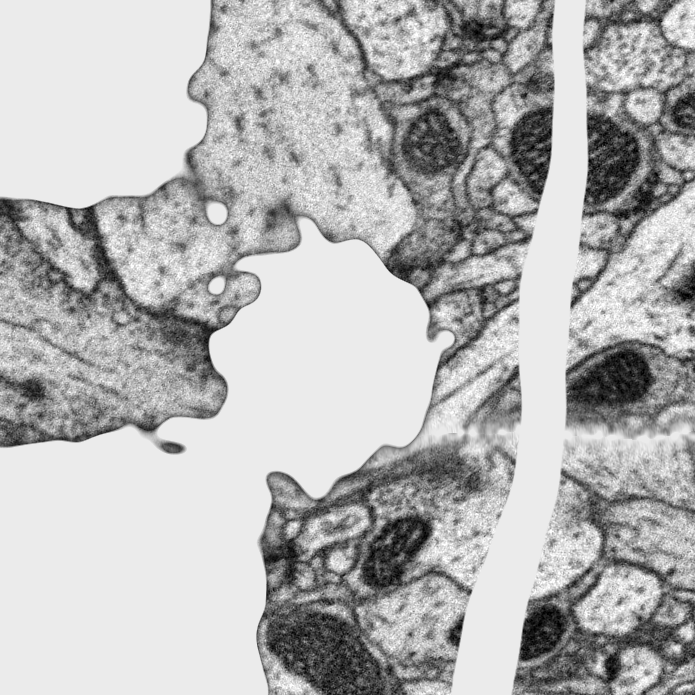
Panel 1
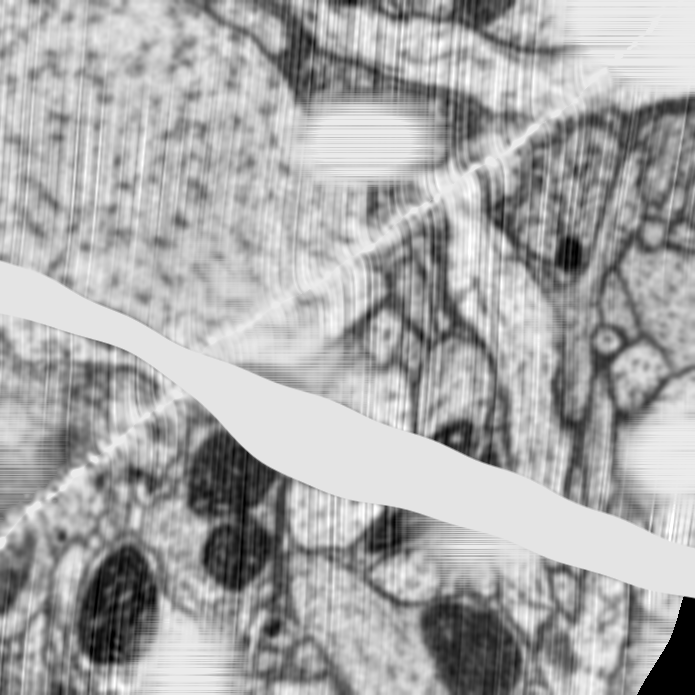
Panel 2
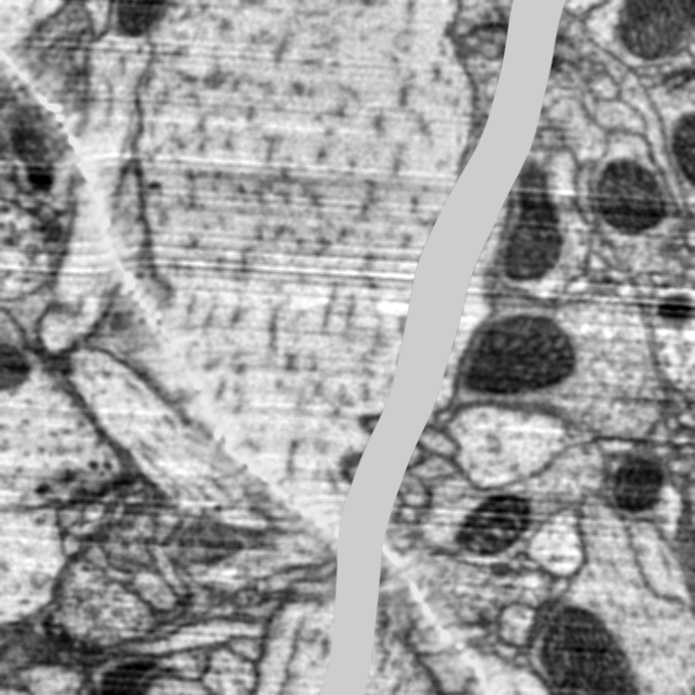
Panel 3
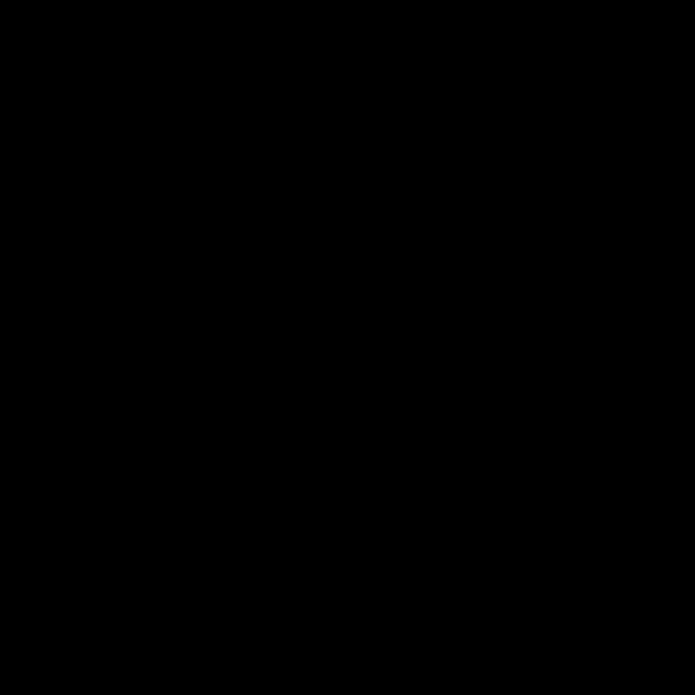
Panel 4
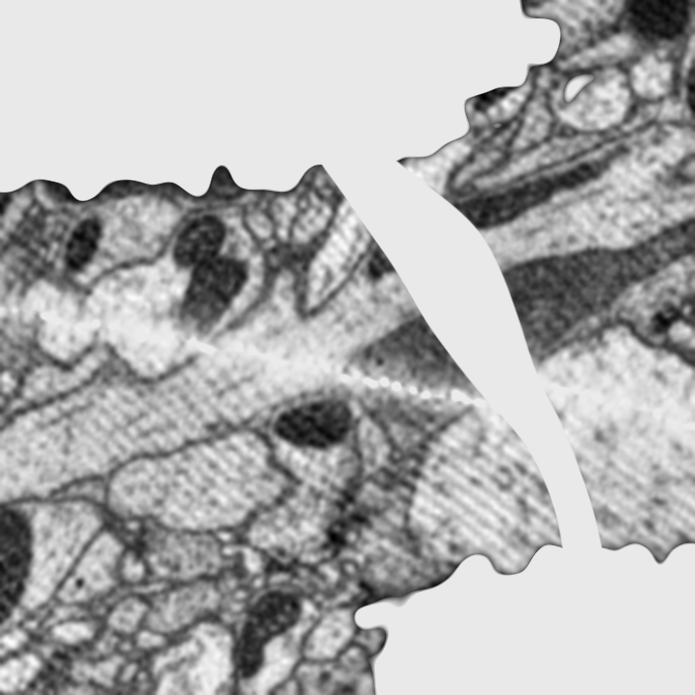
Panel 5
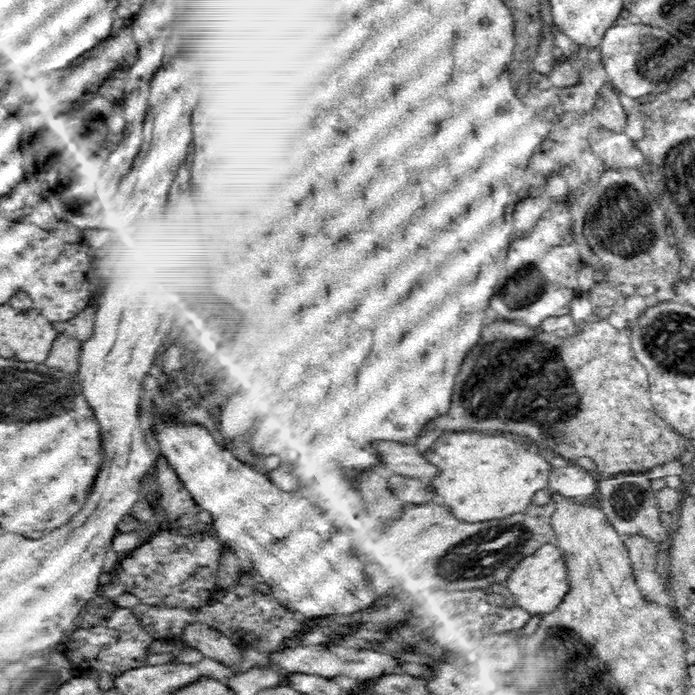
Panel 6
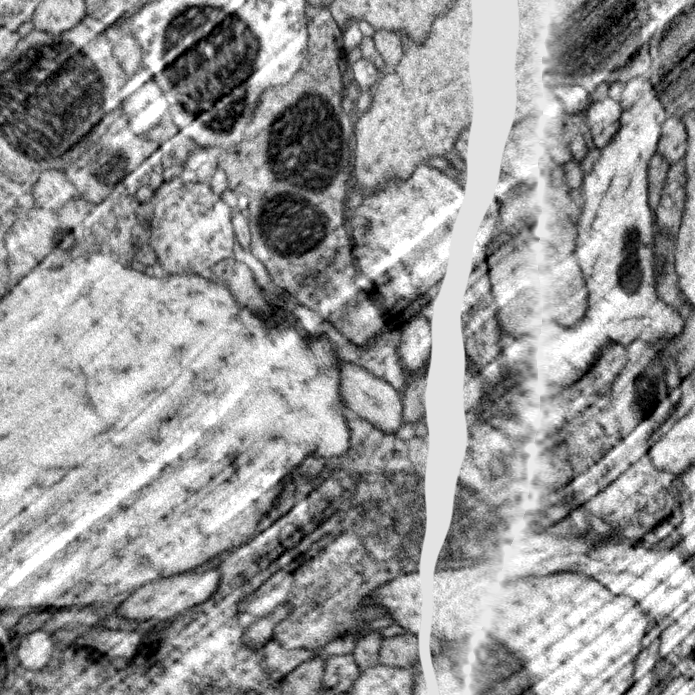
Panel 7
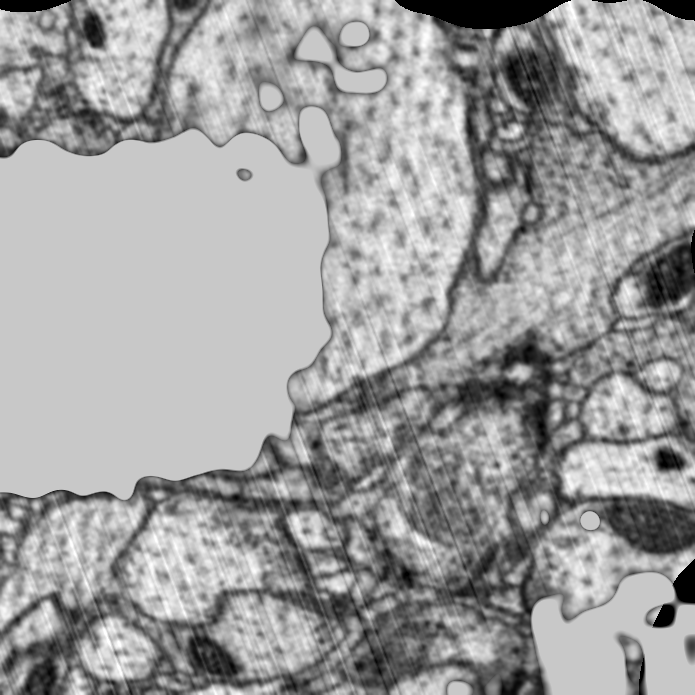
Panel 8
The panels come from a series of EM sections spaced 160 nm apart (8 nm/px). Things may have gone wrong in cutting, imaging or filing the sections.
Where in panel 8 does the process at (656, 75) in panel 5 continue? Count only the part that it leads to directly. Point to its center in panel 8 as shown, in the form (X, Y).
(661, 377)

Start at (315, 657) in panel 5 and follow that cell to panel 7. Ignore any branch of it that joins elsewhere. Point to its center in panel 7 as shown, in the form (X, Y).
(144, 104)

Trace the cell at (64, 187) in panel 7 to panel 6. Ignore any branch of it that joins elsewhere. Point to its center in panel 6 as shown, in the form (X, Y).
(614, 149)

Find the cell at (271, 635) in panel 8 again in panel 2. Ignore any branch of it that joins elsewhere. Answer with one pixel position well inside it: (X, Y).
(453, 394)

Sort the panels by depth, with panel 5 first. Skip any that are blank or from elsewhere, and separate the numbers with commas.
5, 1, 8, 7, 2, 6, 3

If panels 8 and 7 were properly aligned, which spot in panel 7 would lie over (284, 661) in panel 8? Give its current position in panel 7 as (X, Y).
(582, 295)

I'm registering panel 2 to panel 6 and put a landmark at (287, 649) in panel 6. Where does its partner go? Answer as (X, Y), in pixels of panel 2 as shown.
(582, 330)

